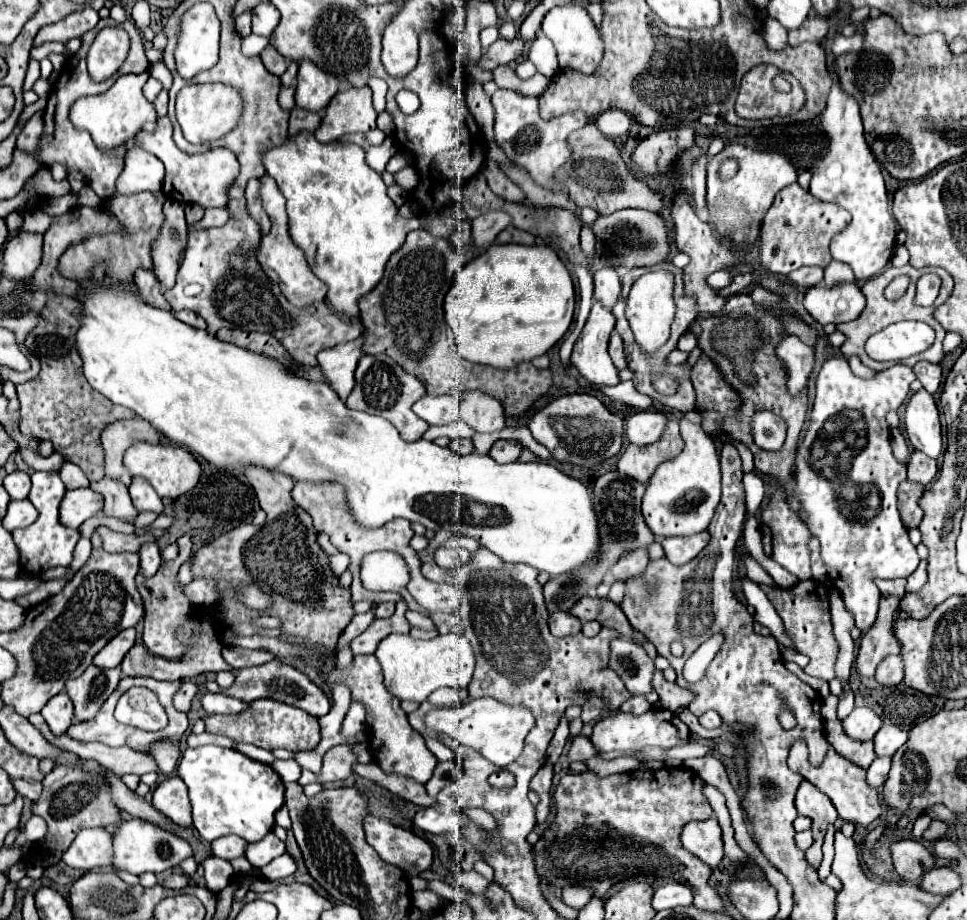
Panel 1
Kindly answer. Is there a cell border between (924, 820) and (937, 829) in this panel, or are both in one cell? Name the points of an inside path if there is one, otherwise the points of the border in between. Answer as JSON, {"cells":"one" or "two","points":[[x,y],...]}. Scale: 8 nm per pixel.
{"cells":"two","points":[[929,827],[931,825],[931,822],[933,821]]}

